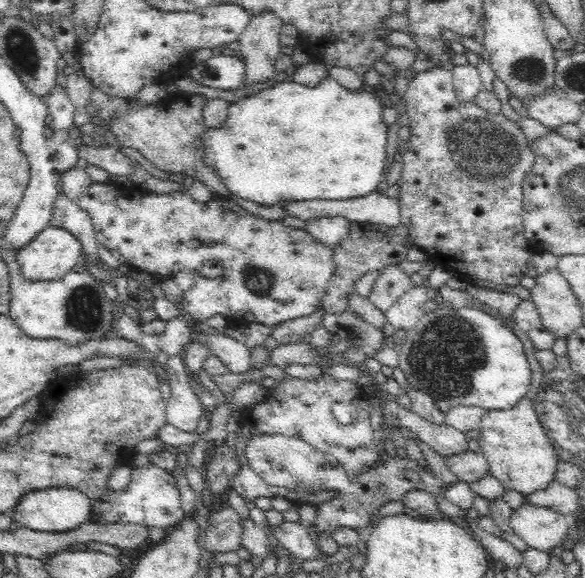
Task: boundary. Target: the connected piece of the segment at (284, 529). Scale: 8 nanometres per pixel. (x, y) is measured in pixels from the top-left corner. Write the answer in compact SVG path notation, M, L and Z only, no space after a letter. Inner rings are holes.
M284 521L274 529L274 534L282 548L301 561L319 558L322 553L315 539L298 522Z

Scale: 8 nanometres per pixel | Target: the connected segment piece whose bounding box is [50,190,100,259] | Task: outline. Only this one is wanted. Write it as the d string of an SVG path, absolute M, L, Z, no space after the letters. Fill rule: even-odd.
M62 190L56 194L50 224L68 230L82 246L84 258L99 258L99 243L93 229L91 216L74 204Z

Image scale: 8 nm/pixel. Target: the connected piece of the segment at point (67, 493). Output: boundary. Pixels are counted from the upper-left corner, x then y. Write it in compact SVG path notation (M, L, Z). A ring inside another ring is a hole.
M44 488L44 490L24 494L12 506L9 515L15 527L47 533L63 533L88 522L91 518L90 499L76 489Z

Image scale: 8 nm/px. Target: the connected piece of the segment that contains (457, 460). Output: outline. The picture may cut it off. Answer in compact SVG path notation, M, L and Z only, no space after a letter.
M470 451L452 456L437 456L444 459L444 465L448 471L454 473L459 481L471 483L486 477L488 472L488 463L484 459L482 452L474 453Z

